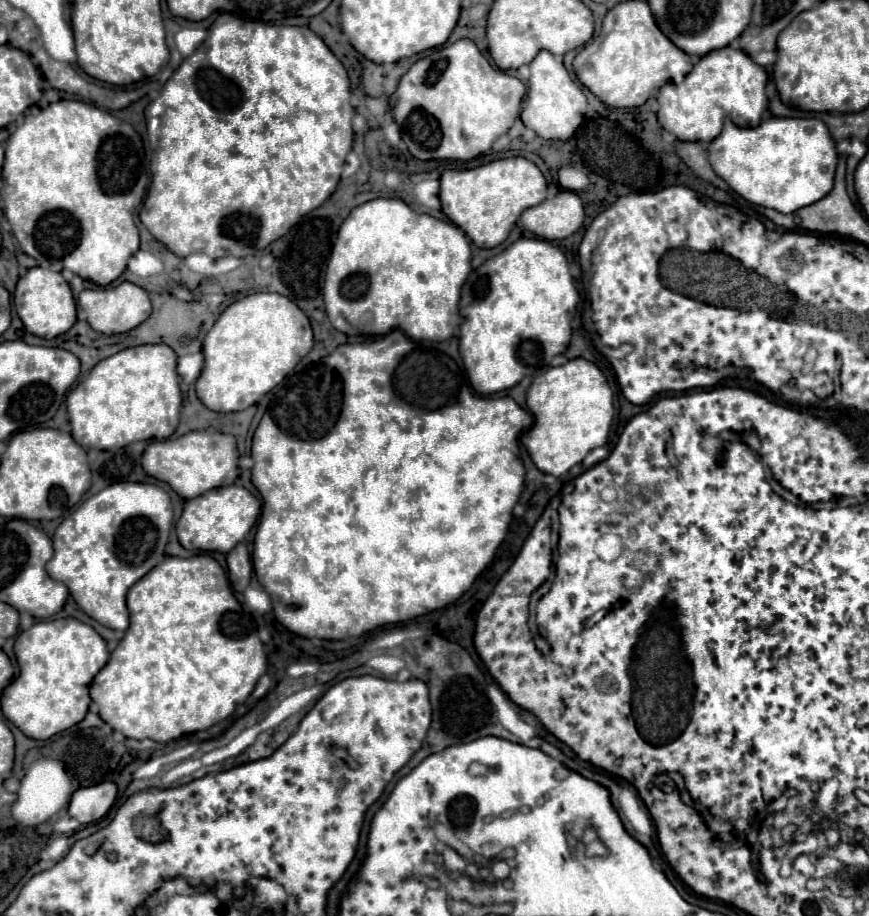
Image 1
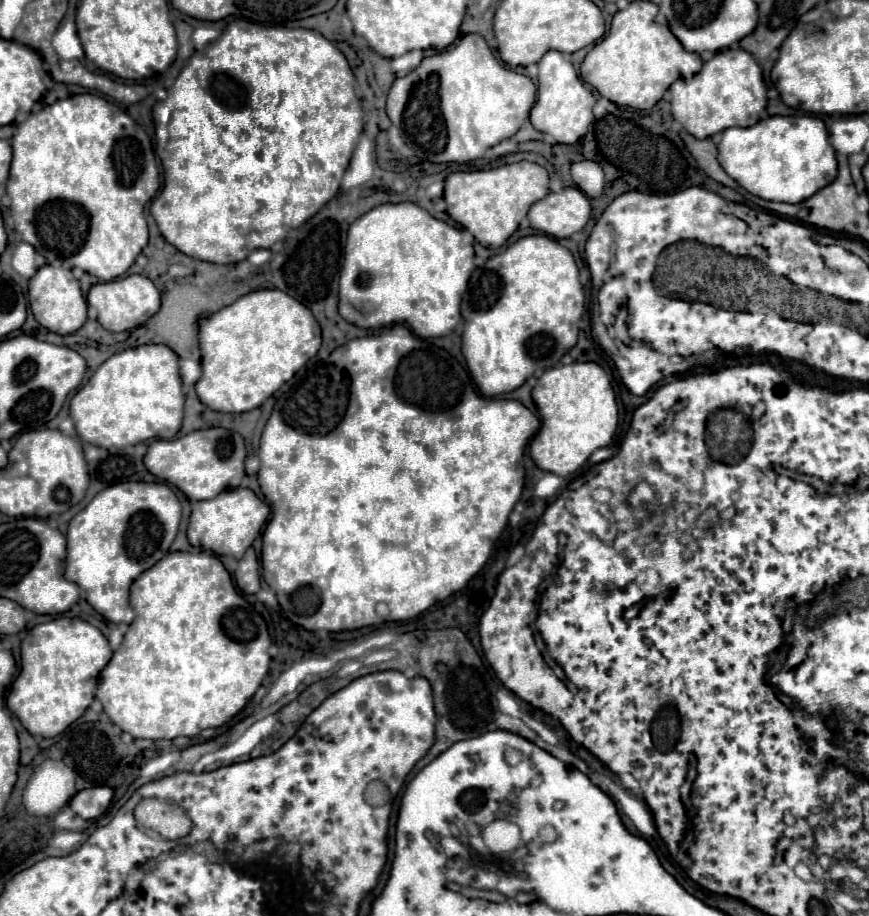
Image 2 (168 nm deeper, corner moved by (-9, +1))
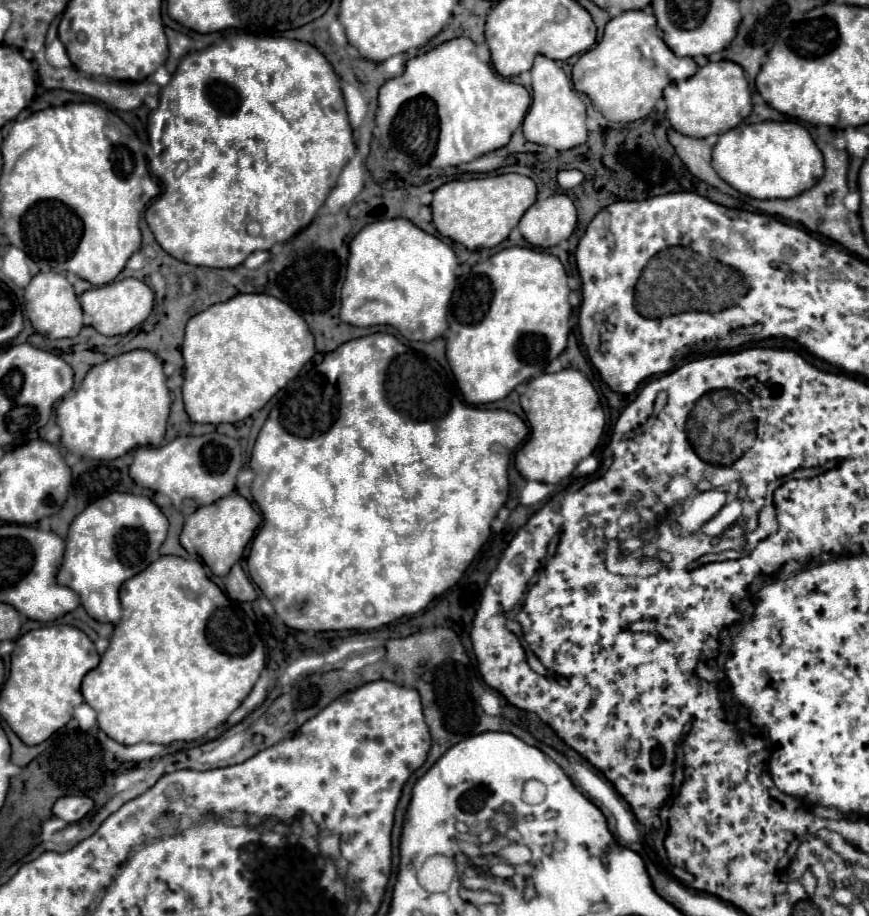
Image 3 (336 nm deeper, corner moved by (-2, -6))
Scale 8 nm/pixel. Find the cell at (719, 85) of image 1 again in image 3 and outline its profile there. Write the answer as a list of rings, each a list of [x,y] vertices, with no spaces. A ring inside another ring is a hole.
[[[709,61],[699,67],[699,71],[685,79],[671,83],[663,91],[666,103],[666,118],[671,121],[673,129],[703,139],[707,135],[719,135],[737,127],[751,113],[751,93],[743,69],[733,61]]]

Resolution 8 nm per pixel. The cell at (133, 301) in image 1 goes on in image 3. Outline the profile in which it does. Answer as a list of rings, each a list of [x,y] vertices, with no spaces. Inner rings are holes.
[[[127,277],[121,281],[113,281],[109,285],[103,285],[99,289],[89,289],[85,291],[79,301],[83,311],[91,317],[91,325],[101,333],[101,335],[123,335],[129,333],[133,327],[141,325],[151,309],[153,309],[153,291],[151,287],[147,287],[143,281]]]

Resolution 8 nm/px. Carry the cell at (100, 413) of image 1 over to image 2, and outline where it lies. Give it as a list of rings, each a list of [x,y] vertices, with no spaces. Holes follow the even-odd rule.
[[[138,346],[110,356],[70,400],[70,418],[84,442],[126,448],[152,438],[172,440],[184,416],[178,356],[168,346]]]

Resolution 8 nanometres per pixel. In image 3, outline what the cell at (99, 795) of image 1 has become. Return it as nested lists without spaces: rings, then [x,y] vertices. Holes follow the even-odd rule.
[[[61,797],[55,801],[53,805],[53,815],[67,821],[67,823],[77,823],[79,819],[83,819],[89,811],[93,809],[93,801],[89,797]]]

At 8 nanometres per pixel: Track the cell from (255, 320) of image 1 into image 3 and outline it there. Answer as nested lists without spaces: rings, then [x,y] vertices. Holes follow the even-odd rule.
[[[265,293],[235,295],[225,303],[207,307],[193,315],[183,339],[183,403],[193,423],[237,423],[259,411],[287,381],[295,379],[303,365],[315,355],[313,335],[305,319],[287,303]]]

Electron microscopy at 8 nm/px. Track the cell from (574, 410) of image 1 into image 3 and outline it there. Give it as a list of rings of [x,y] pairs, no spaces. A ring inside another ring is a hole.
[[[563,369],[559,373],[543,373],[539,377],[533,377],[527,383],[527,391],[521,395],[521,407],[527,415],[529,427],[531,427],[531,437],[527,443],[515,453],[515,467],[525,479],[541,481],[541,483],[559,483],[561,479],[569,477],[577,463],[593,453],[593,449],[599,443],[599,437],[605,427],[605,415],[599,405],[599,395],[589,383],[589,379],[577,371],[577,369]]]

